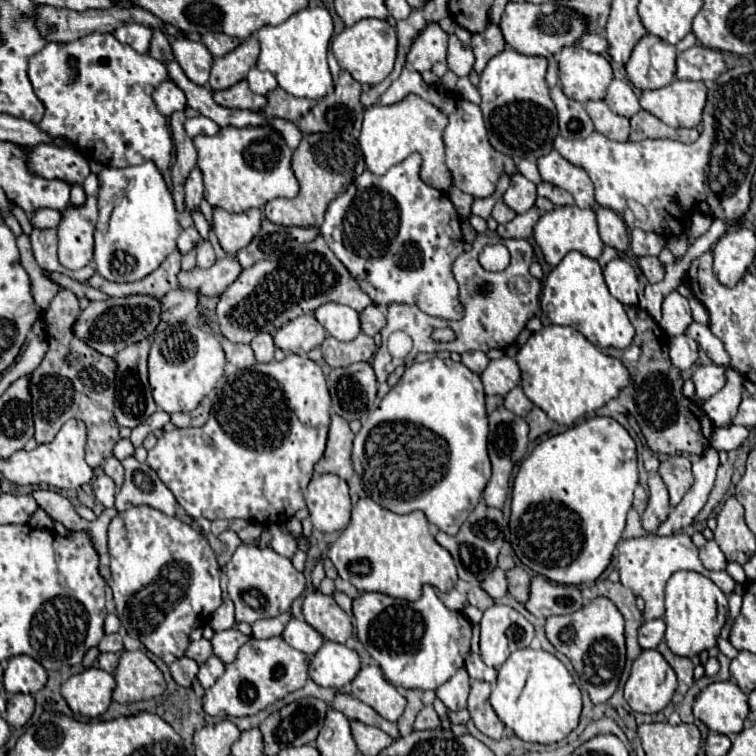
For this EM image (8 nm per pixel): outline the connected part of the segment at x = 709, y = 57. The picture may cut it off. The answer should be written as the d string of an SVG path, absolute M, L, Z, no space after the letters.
M691 46L689 50L679 52L675 66L677 80L701 80L701 82L711 82L721 72L727 70L721 52L705 46Z

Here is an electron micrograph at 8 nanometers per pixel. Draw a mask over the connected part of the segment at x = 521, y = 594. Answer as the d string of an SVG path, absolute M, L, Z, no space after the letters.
M517 566L517 568L513 568L513 570L507 572L507 578L509 578L509 594L511 594L517 602L525 604L527 598L529 598L529 582L531 582L531 574Z

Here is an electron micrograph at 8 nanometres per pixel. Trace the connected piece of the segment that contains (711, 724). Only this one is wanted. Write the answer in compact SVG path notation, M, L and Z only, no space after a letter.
M713 682L701 690L693 706L695 718L699 718L709 730L719 734L737 734L743 730L749 714L745 692L735 682Z

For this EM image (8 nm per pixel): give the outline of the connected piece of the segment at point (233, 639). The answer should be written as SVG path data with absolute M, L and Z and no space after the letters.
M237 628L223 630L223 632L215 632L215 636L213 636L213 640L211 640L211 644L213 644L213 654L215 654L217 658L221 658L225 664L229 664L229 662L235 660L239 648L241 648L245 642L249 642L249 640L251 640L251 638L245 636L245 634L241 634Z

